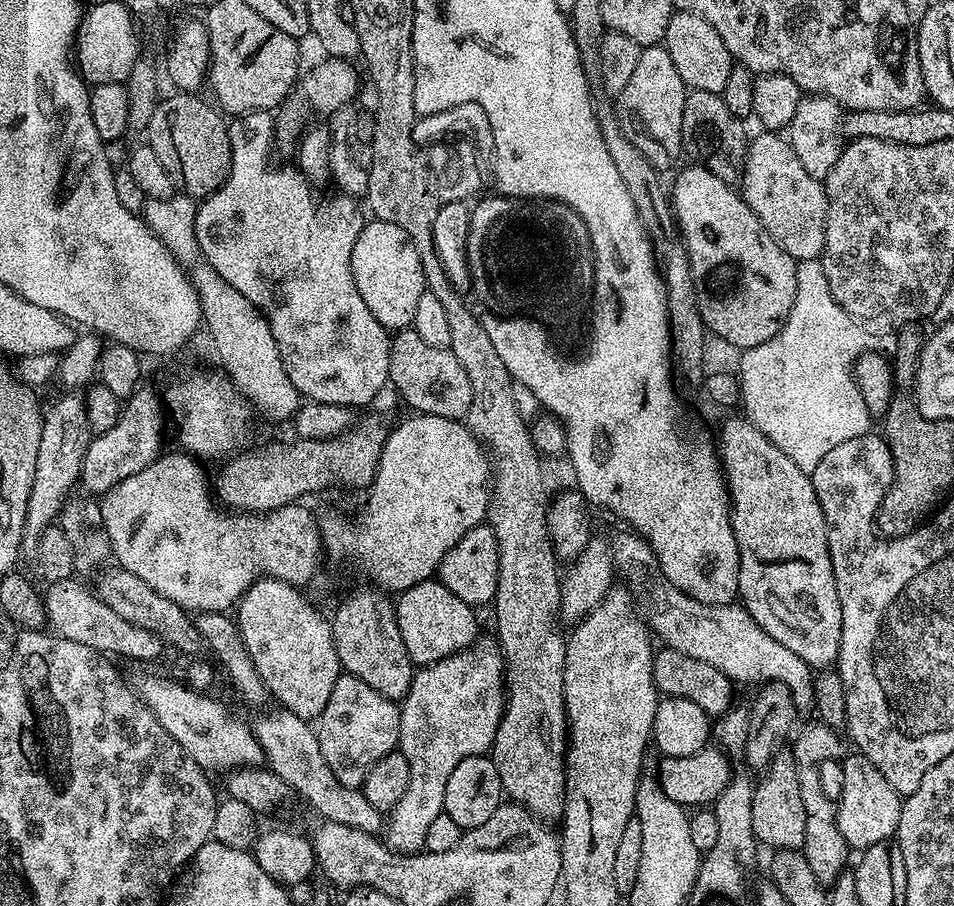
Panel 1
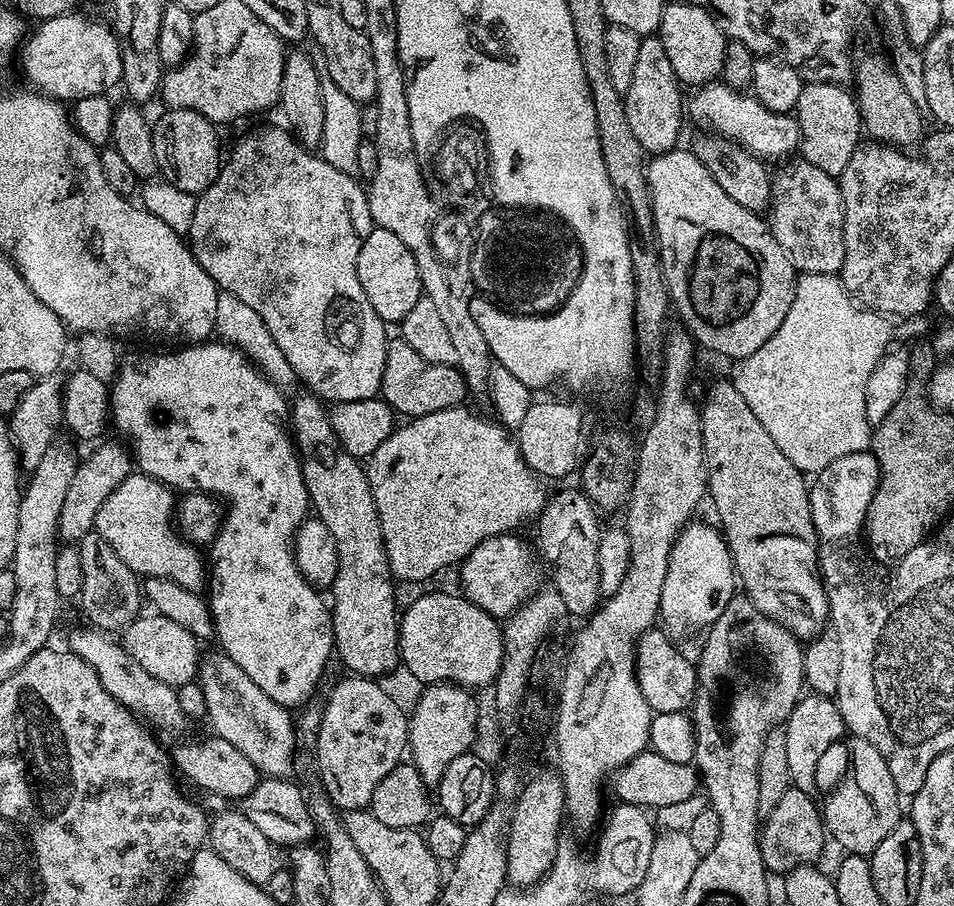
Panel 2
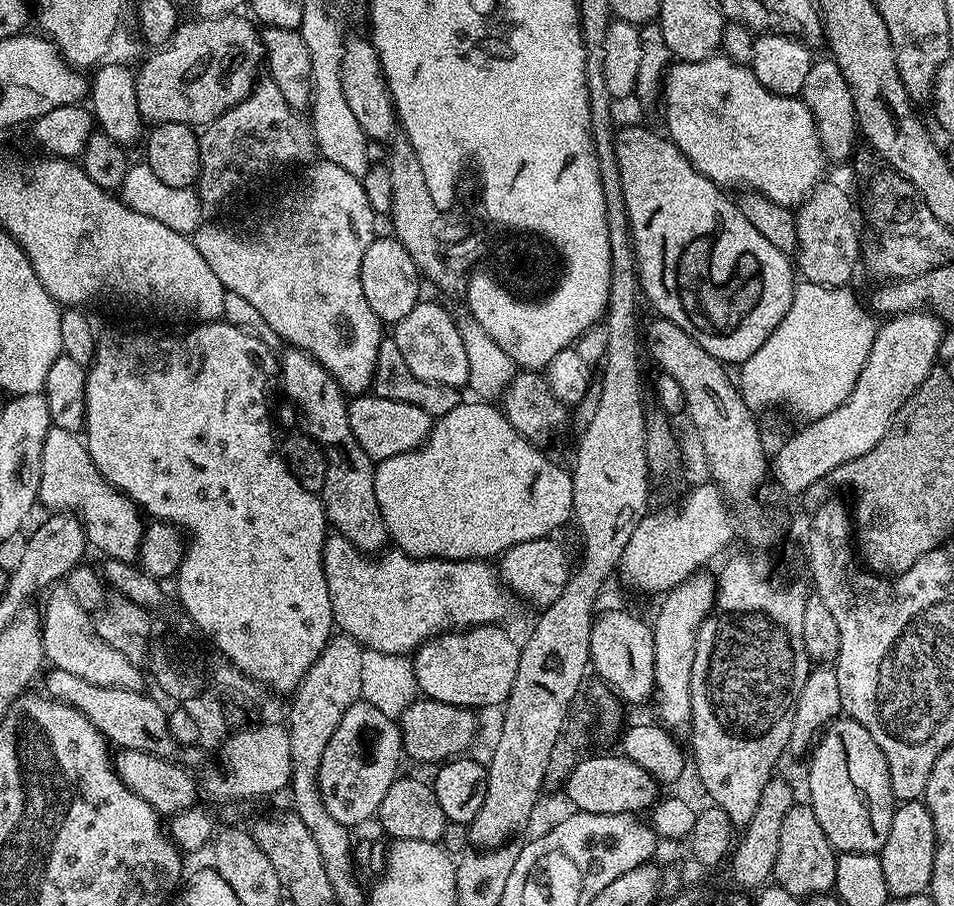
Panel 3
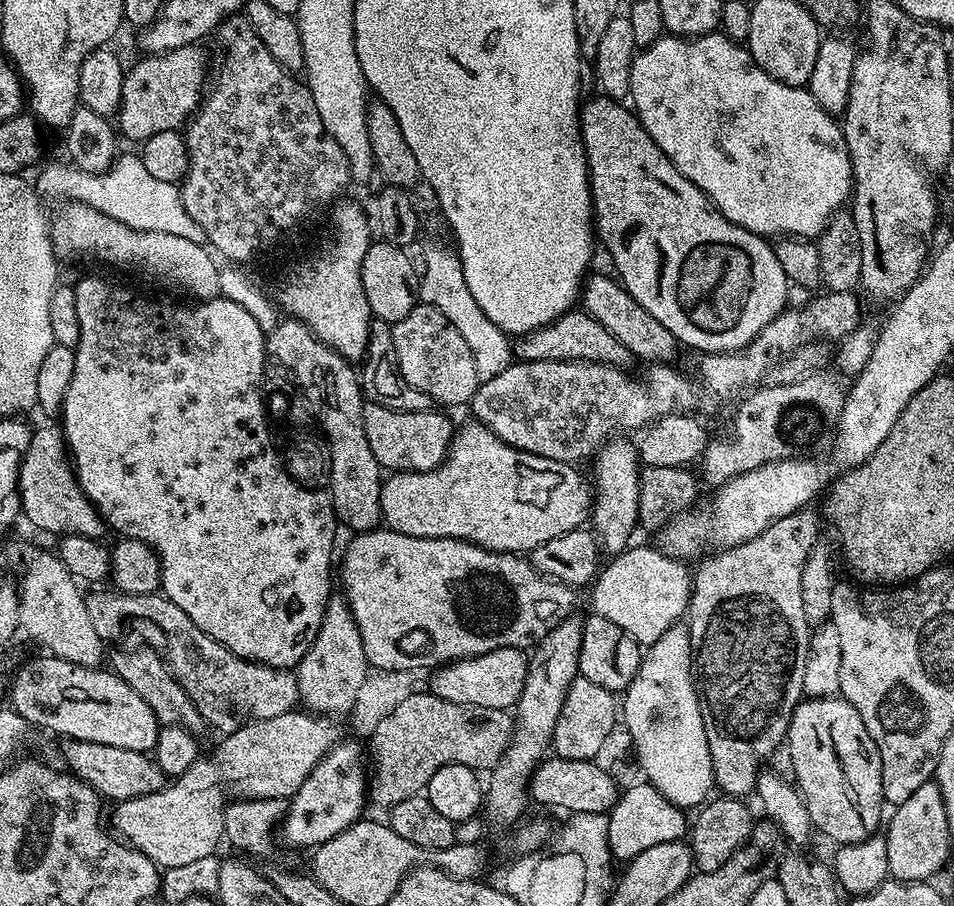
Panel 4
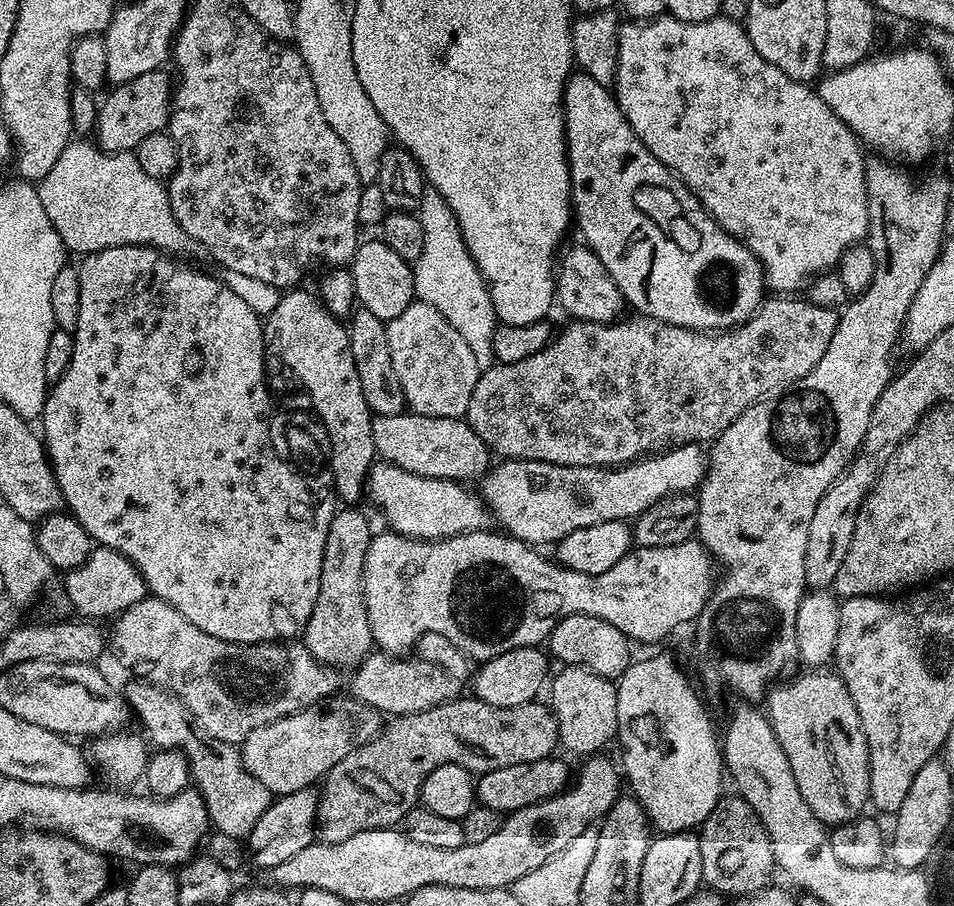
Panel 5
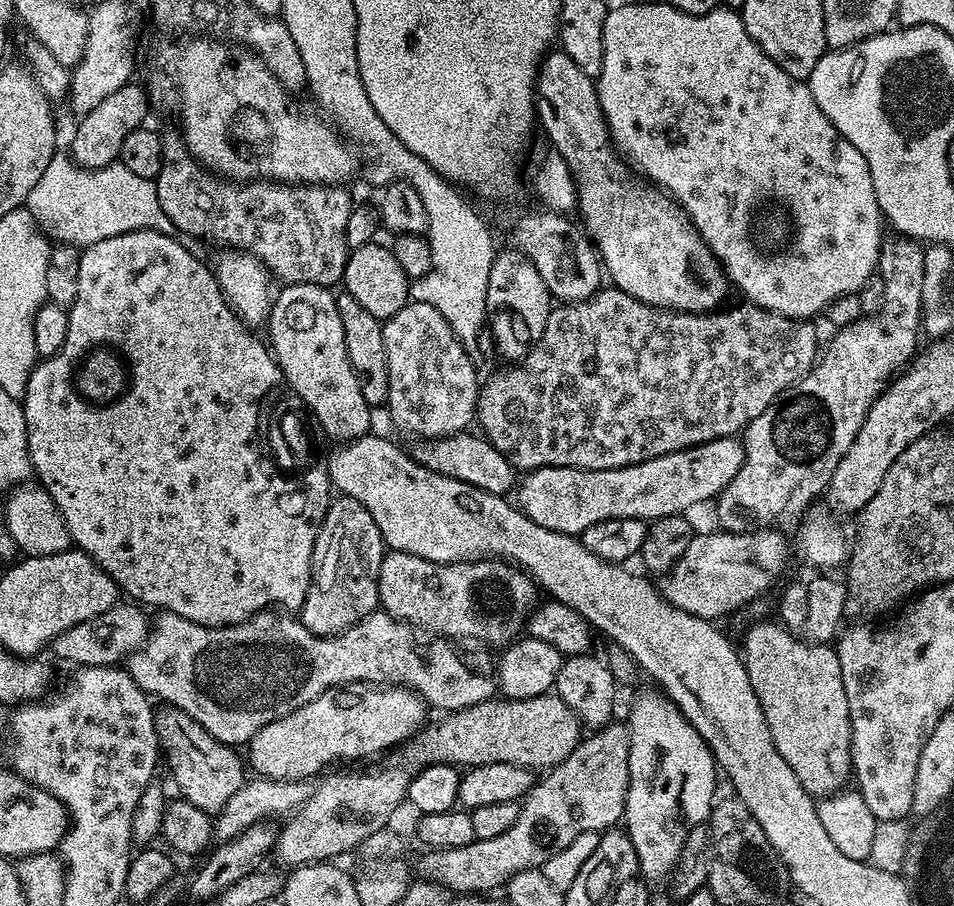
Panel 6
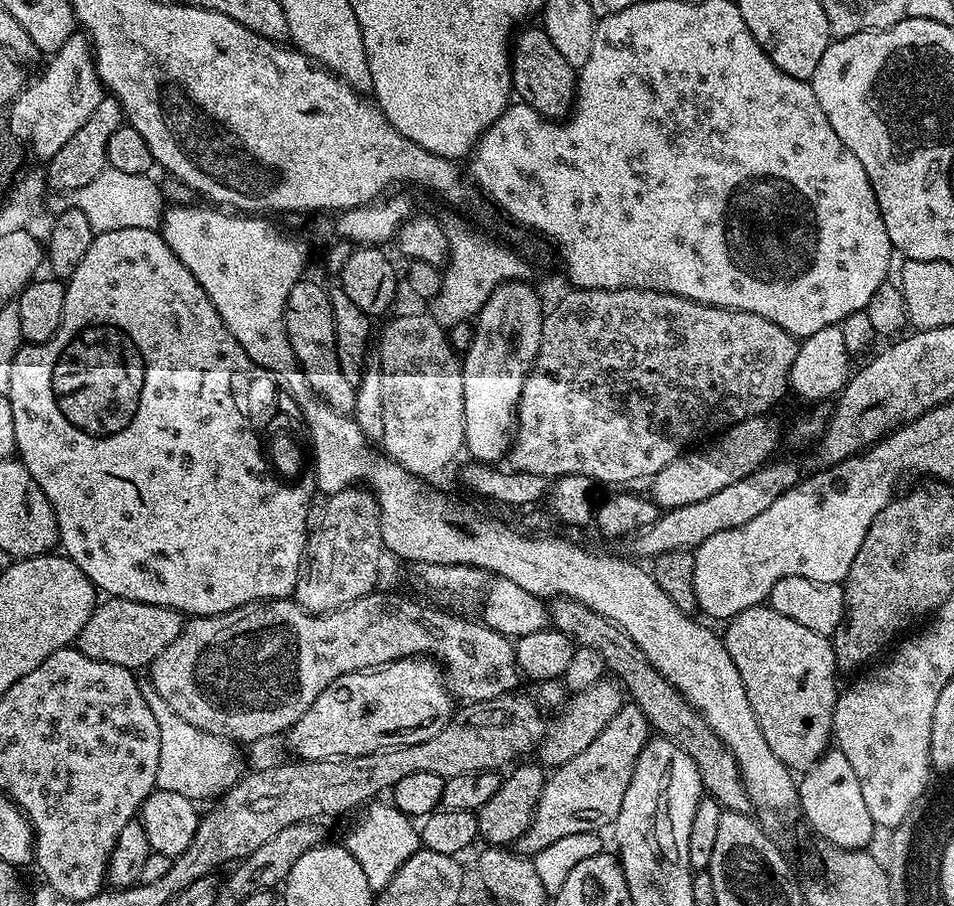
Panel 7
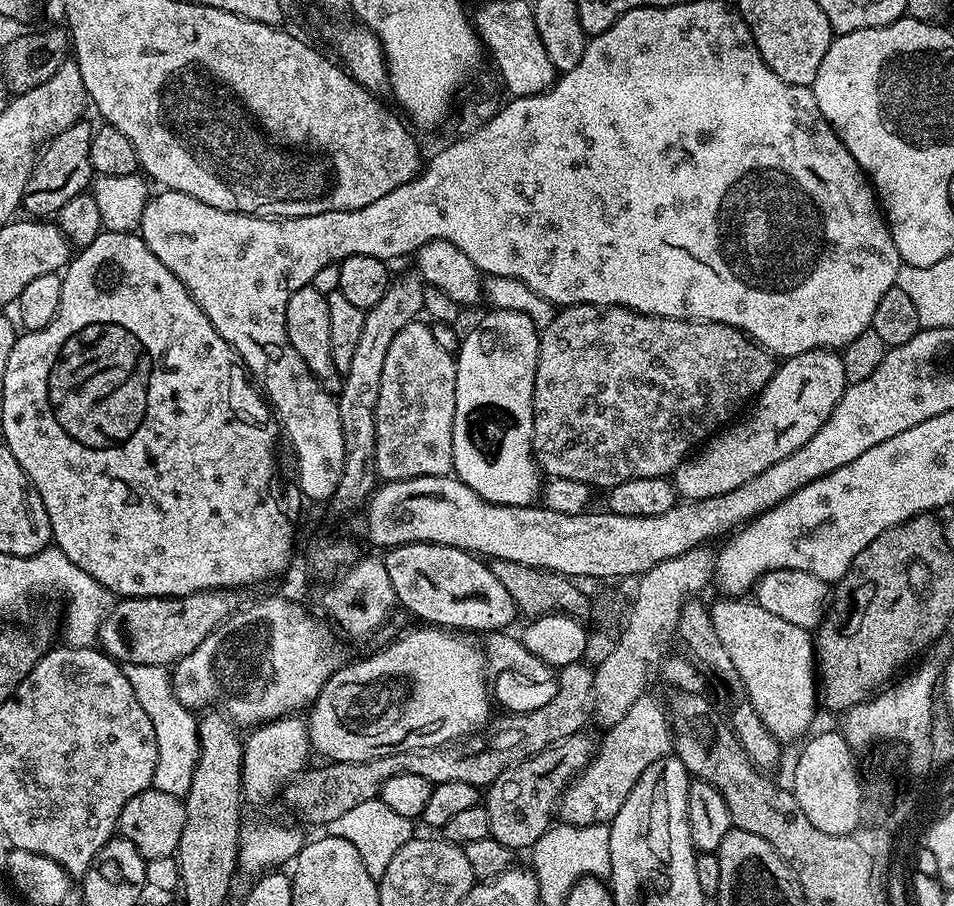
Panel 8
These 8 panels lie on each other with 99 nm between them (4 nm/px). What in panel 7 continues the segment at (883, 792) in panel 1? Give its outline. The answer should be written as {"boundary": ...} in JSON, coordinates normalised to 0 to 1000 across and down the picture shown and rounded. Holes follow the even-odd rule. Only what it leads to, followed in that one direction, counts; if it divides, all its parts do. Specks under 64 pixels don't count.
{"boundary":[[[801,667],[778,673],[762,685],[760,693],[763,694],[757,698],[759,712],[765,726],[769,726],[769,735],[774,735],[778,757],[782,757],[786,784],[790,784],[790,792],[795,792],[795,801],[799,801],[799,811],[802,812],[807,828],[811,828],[811,832],[816,832],[818,840],[826,848],[852,848],[860,836],[869,829],[874,817],[872,798],[878,767],[878,738],[871,705],[862,700],[853,700],[853,695],[832,687],[832,682],[824,682],[824,678],[816,678],[816,673]]]}

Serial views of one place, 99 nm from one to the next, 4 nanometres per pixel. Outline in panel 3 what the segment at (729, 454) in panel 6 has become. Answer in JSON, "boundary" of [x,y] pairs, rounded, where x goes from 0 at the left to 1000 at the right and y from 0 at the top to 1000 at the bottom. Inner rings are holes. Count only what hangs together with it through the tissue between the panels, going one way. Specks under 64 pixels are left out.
{"boundary":[[[484,444],[472,453],[472,457],[460,460],[453,469],[453,477],[449,485],[433,499],[426,501],[413,501],[413,506],[405,506],[394,512],[392,523],[392,541],[396,550],[396,563],[403,573],[403,579],[407,586],[407,595],[418,608],[428,614],[435,614],[438,618],[505,618],[515,619],[523,615],[532,605],[543,603],[547,598],[563,596],[569,592],[578,593],[582,583],[590,581],[601,568],[600,551],[600,523],[594,515],[582,512],[574,503],[565,499],[563,491],[552,486],[535,466],[529,461],[527,454],[516,444]]]}

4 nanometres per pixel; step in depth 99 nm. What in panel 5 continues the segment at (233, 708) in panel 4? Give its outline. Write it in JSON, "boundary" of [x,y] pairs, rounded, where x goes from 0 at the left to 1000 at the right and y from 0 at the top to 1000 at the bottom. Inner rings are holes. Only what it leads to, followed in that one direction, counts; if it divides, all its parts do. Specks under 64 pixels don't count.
{"boundary":[[[153,660],[140,669],[136,669],[131,675],[127,675],[125,680],[121,681],[116,685],[116,689],[115,720],[118,720],[138,741],[137,745],[139,747],[153,751],[156,755],[164,755],[168,759],[182,765],[192,775],[193,780],[197,784],[198,791],[204,796],[211,809],[219,812],[222,817],[232,817],[238,821],[248,823],[255,822],[257,815],[266,806],[270,806],[270,801],[279,801],[279,797],[287,797],[297,790],[307,790],[312,784],[325,781],[328,777],[347,769],[353,763],[353,743],[349,738],[336,733],[334,728],[329,727],[322,715],[319,714],[318,710],[286,709],[283,711],[246,711],[245,709],[237,709],[233,704],[224,704],[224,700],[216,700],[216,695],[208,695],[208,691],[203,691],[203,687],[199,687],[191,678],[187,678],[187,673],[182,673],[182,669],[178,669],[174,664],[162,660]]]}

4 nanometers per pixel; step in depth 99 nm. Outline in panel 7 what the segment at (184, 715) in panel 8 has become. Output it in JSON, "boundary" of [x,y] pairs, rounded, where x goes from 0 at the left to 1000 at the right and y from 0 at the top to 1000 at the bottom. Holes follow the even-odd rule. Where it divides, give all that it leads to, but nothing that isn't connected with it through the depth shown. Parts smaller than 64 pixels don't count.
{"boundary":[[[157,753],[148,754],[149,770],[153,770],[153,779],[157,779],[157,788],[161,788],[161,797],[166,797],[166,859],[164,870],[178,872],[182,876],[191,876],[191,881],[199,881],[202,885],[218,883],[221,879],[230,880],[244,870],[257,855],[256,834],[253,822],[245,817],[235,817],[232,812],[220,810],[216,806],[208,806],[208,801],[199,801],[195,792],[182,788],[161,762]]]}

